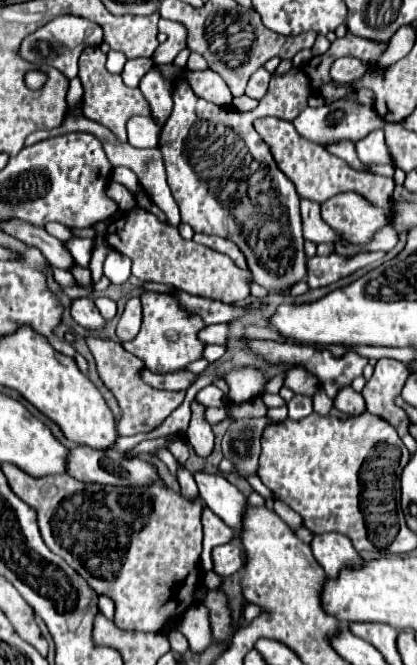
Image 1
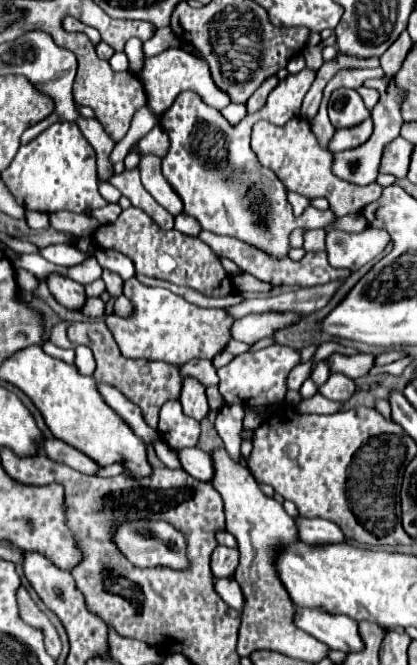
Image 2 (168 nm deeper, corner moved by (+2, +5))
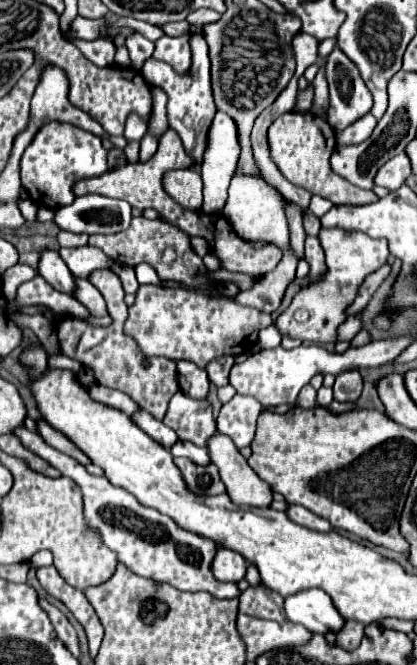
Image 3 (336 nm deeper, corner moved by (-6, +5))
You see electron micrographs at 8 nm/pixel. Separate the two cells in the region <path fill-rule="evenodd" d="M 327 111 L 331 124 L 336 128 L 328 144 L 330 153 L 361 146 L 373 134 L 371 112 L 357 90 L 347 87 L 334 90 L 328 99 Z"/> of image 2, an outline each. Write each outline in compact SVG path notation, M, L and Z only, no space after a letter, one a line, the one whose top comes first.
M347 87L338 88L330 94L327 104L328 118L336 129L358 126L371 117L371 112L357 90Z
M372 117L366 118L358 126L336 129L334 137L331 138L328 144L328 151L337 153L361 146L363 142L367 142L371 134L373 134Z

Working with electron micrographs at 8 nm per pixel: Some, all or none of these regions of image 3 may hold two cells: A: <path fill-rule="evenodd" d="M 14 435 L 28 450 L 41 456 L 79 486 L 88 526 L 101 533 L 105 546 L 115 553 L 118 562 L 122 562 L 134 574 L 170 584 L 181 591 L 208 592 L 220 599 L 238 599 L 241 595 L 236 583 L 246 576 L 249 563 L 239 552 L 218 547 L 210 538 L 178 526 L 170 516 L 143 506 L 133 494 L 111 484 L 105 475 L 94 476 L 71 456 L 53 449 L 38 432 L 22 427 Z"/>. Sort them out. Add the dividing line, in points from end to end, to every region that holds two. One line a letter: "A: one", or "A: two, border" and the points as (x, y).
A: two, border (218, 547), (212, 557), (210, 570), (216, 579), (233, 581), (235, 583)

